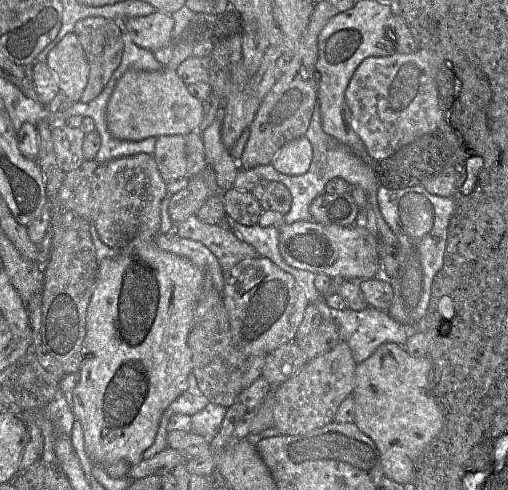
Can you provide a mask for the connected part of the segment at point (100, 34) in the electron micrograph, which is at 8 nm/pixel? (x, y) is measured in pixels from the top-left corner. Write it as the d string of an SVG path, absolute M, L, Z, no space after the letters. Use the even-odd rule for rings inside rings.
M99 16L87 17L75 24L74 33L84 49L90 66L89 81L80 100L90 102L106 88L122 61L124 53L123 22Z

